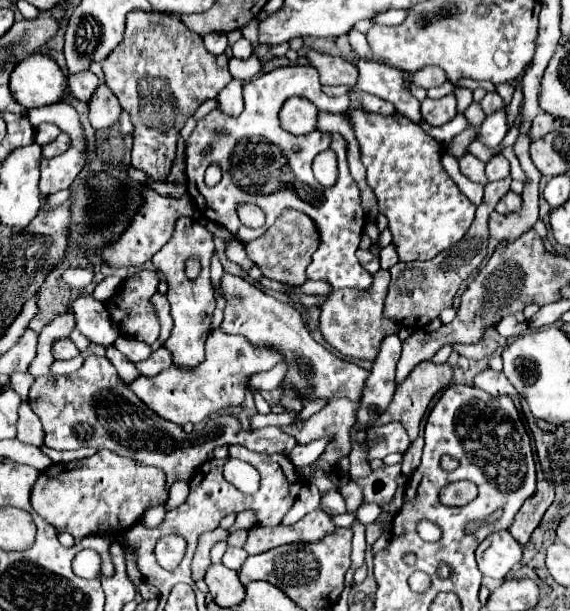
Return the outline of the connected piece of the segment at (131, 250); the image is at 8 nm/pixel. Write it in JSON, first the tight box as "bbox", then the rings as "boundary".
{"bbox":[103,187,195,267],"boundary":[[[145,187],[145,203],[139,209],[139,213],[133,217],[131,227],[127,227],[127,231],[107,249],[103,249],[103,259],[109,261],[115,267],[131,267],[131,265],[143,265],[145,261],[149,261],[169,239],[171,239],[171,231],[175,227],[175,221],[179,215],[187,215],[187,217],[195,217],[195,201],[185,195],[181,199],[173,199],[173,197],[161,197],[157,195],[153,189]]]}

